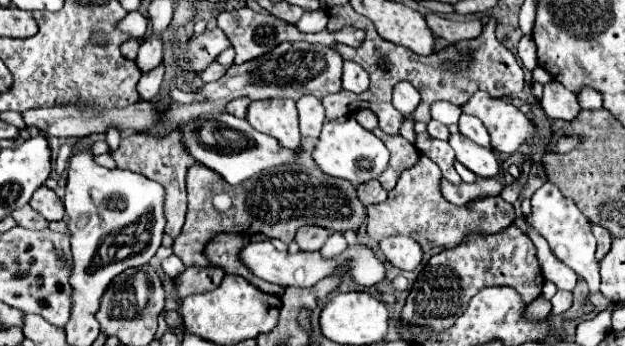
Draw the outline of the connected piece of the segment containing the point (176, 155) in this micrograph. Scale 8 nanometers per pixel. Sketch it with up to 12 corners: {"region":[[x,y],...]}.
{"region":[[179,129],[163,139],[131,135],[111,153],[119,169],[141,173],[167,191],[167,235],[187,215]]}

